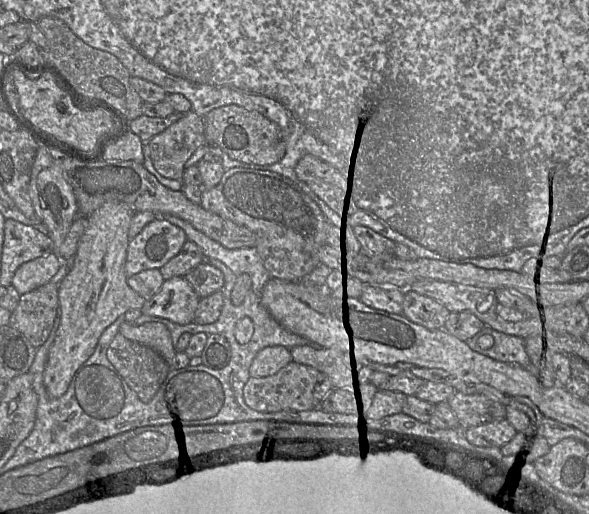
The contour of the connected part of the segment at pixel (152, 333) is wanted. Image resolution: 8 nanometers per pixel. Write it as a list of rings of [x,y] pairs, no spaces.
[[[123,322],[118,333],[133,342],[151,347],[163,357],[171,369],[173,368],[177,351],[172,343],[170,331],[164,324],[147,322],[134,325]]]

